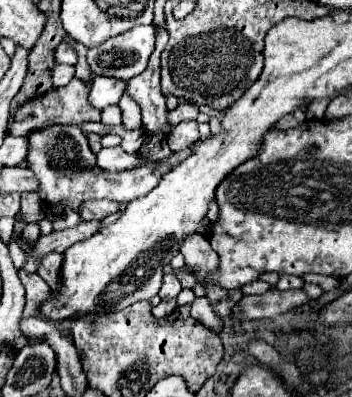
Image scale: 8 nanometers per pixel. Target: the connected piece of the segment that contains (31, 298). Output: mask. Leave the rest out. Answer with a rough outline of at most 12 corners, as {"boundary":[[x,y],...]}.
{"boundary":[[19,272],[27,292],[23,316],[37,316],[51,288],[39,274]]}

